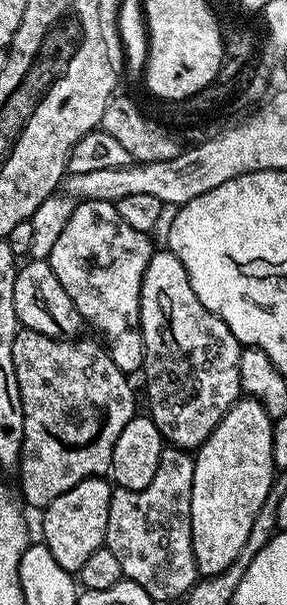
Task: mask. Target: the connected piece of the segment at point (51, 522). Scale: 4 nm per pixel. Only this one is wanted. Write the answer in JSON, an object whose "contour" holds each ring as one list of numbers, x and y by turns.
{"contour":[[91,477,58,495,42,510,44,537,42,544,58,559,58,567,67,573,79,574,82,563,104,545,106,519,110,515,113,486,104,477]]}

